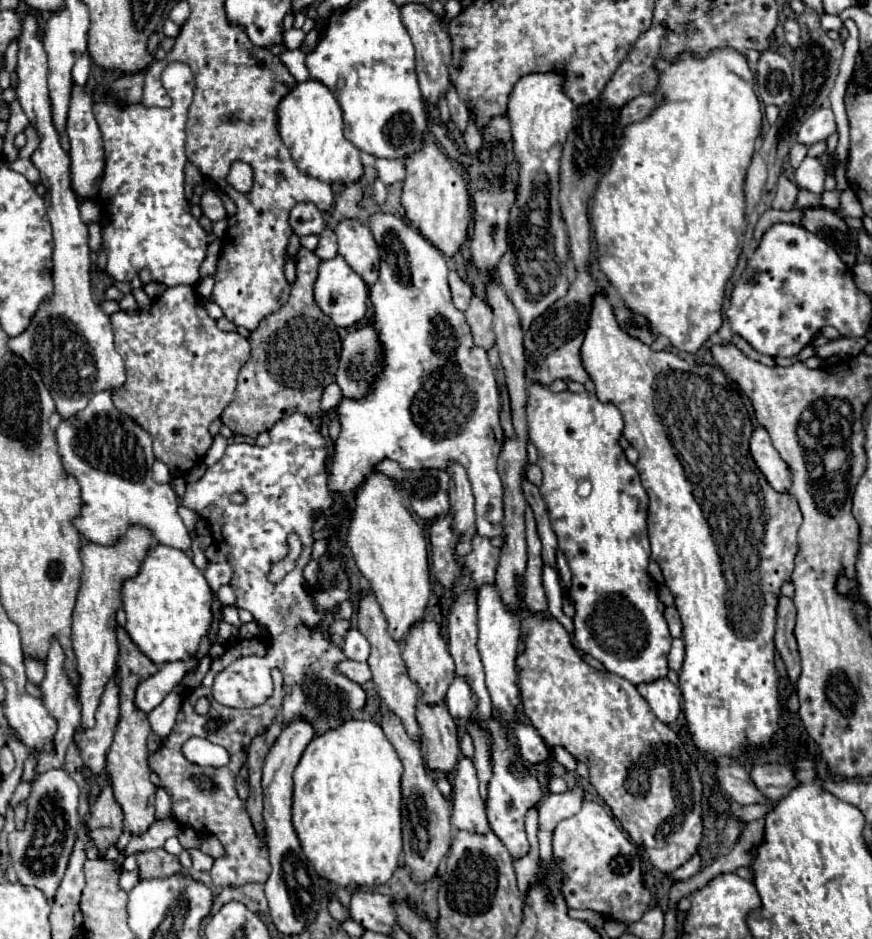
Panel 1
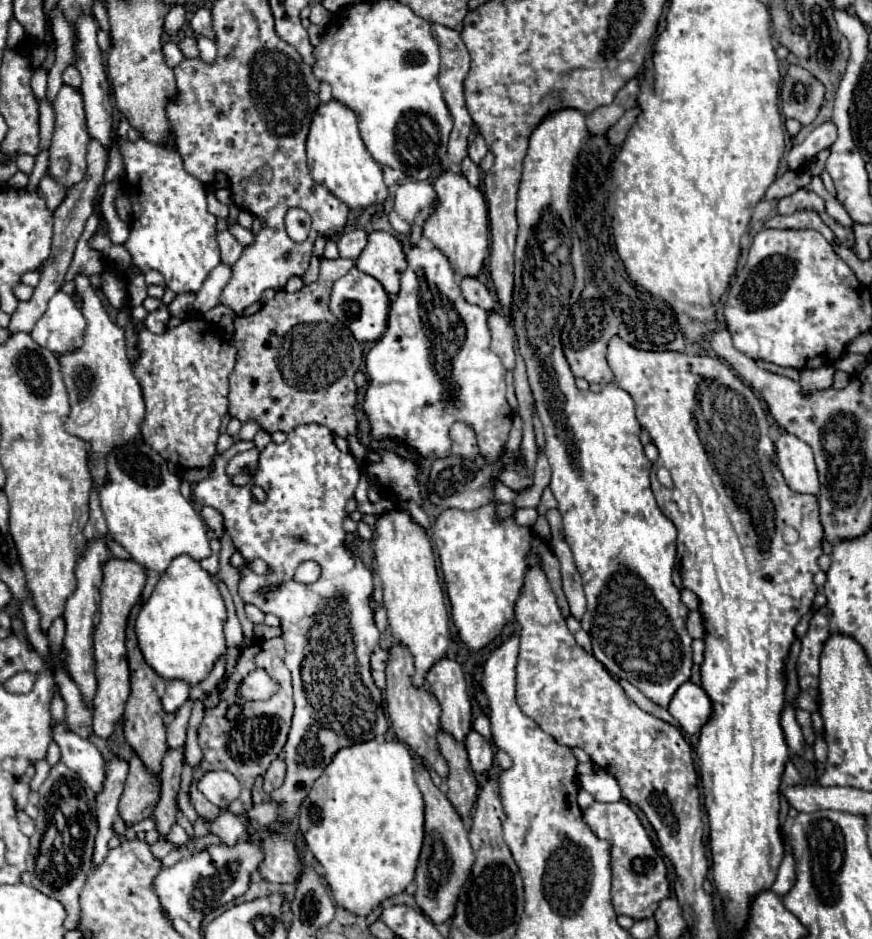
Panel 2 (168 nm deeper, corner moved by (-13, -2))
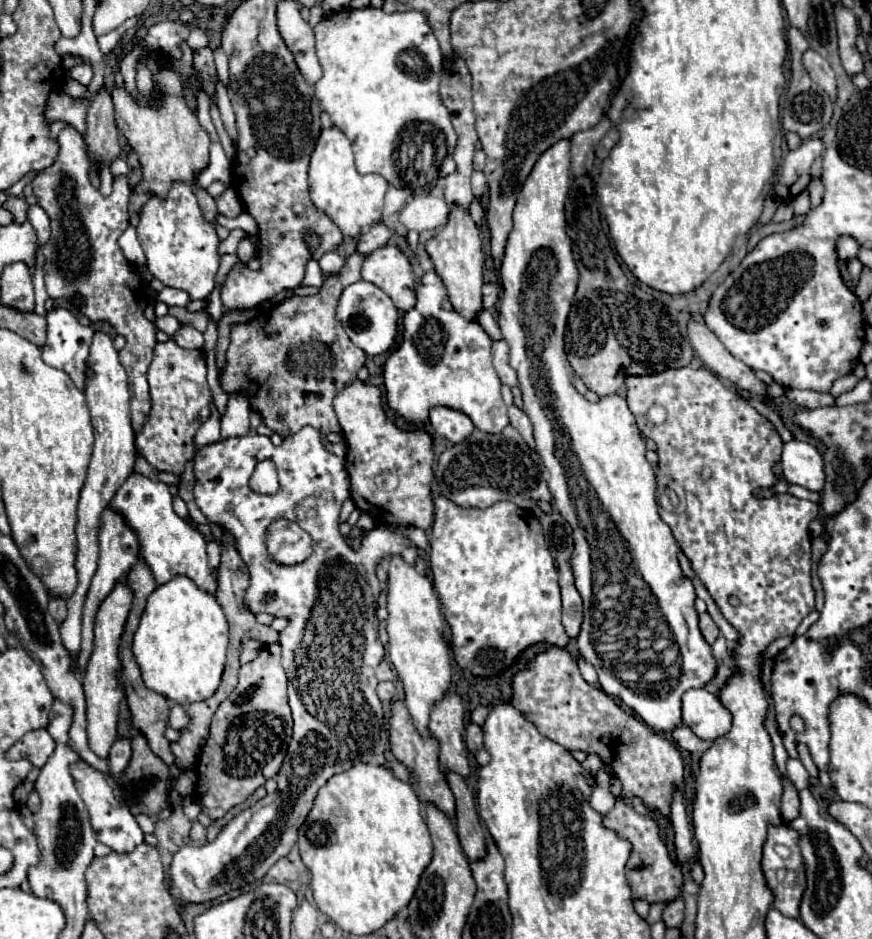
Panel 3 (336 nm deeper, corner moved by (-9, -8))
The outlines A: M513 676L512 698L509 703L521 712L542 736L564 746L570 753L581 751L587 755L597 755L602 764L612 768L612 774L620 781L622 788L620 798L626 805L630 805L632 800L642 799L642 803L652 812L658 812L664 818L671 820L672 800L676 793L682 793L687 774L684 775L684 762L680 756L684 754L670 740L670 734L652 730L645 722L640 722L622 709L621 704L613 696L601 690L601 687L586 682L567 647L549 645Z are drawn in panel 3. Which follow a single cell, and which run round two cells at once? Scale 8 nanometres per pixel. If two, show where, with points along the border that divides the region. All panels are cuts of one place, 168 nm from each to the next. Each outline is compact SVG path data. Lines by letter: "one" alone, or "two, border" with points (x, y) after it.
A: one

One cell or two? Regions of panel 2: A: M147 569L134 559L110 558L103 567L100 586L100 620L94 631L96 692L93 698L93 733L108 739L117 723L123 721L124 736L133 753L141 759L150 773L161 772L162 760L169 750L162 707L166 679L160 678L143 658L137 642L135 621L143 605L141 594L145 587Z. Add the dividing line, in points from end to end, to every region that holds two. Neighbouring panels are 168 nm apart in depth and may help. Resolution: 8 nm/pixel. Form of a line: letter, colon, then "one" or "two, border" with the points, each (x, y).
A: two, border (140, 598), (128, 615), (124, 631), (130, 690), (124, 704), (122, 719)

